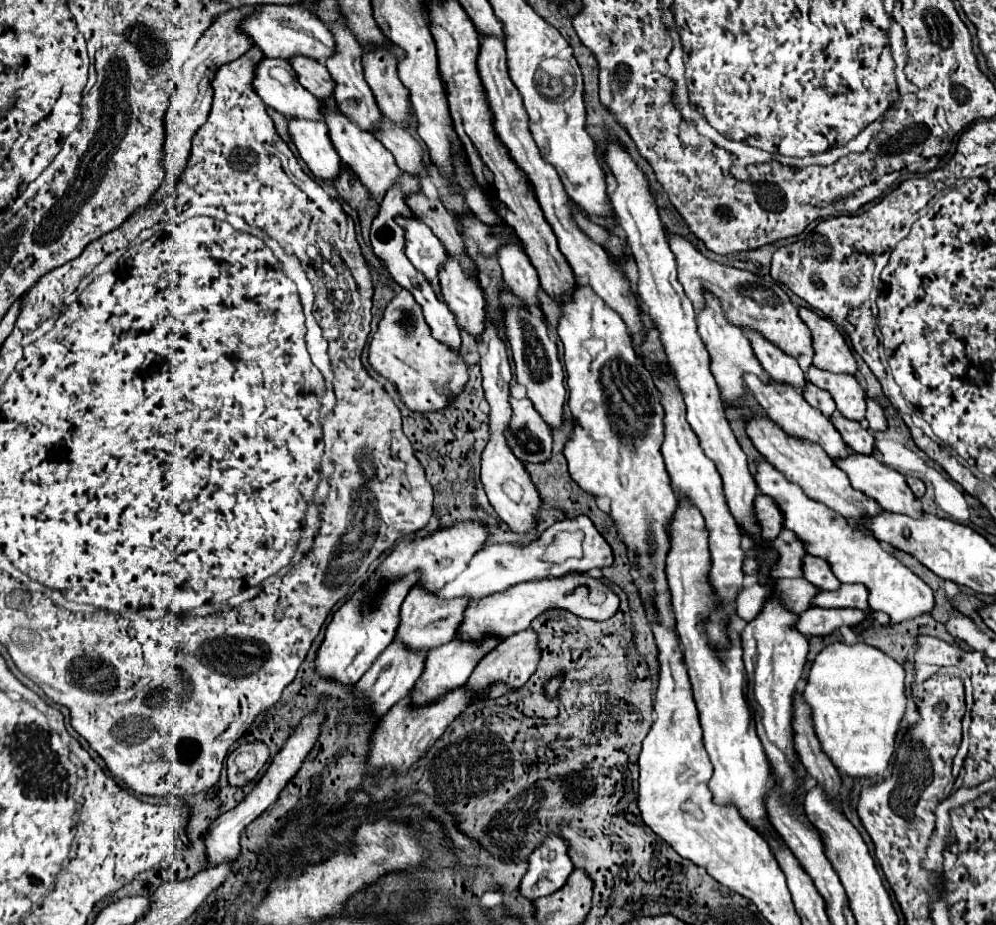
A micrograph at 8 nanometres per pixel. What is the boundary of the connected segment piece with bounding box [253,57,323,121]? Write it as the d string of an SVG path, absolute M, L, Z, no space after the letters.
M261 59L257 65L255 65L255 77L253 77L253 89L255 93L263 99L263 103L267 107L273 107L275 111L283 113L285 117L309 117L309 119L323 119L319 109L321 109L321 103L317 97L313 97L305 87L301 87L301 83L297 81L291 65L287 61L281 61L281 59Z

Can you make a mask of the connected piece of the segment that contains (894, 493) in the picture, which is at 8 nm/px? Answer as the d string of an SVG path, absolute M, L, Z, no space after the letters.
M849 453L847 457L839 457L837 461L833 459L833 463L847 473L847 477L851 479L853 489L865 493L867 497L875 499L883 509L893 511L893 513L905 513L909 517L919 517L919 513L923 513L921 509L915 509L915 497L909 489L909 485L905 483L905 475L901 475L899 471L883 465L881 461L877 461L871 455L861 455L861 453Z

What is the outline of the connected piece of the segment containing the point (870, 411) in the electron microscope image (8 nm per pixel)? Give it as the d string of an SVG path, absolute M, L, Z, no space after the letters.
M867 399L867 421L869 421L869 429L887 431L887 417L883 413L883 407L873 399Z

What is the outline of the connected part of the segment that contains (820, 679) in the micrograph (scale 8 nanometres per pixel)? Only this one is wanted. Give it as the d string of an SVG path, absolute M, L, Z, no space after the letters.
M833 643L817 655L803 697L813 709L813 725L821 747L839 771L861 779L881 775L887 769L889 759L895 753L895 735L909 701L905 693L905 669L897 661L871 645Z

